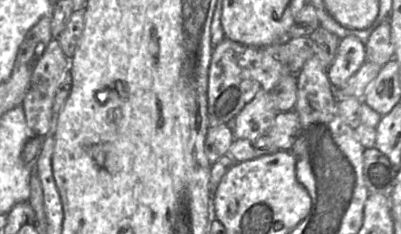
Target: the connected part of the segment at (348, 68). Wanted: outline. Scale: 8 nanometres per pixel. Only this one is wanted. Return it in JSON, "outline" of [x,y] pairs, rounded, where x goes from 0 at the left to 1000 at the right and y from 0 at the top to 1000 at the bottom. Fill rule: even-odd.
{"outline":[[[865,154],[845,175],[838,239],[815,321],[833,376],[855,368],[913,261],[910,192],[888,154]]]}

